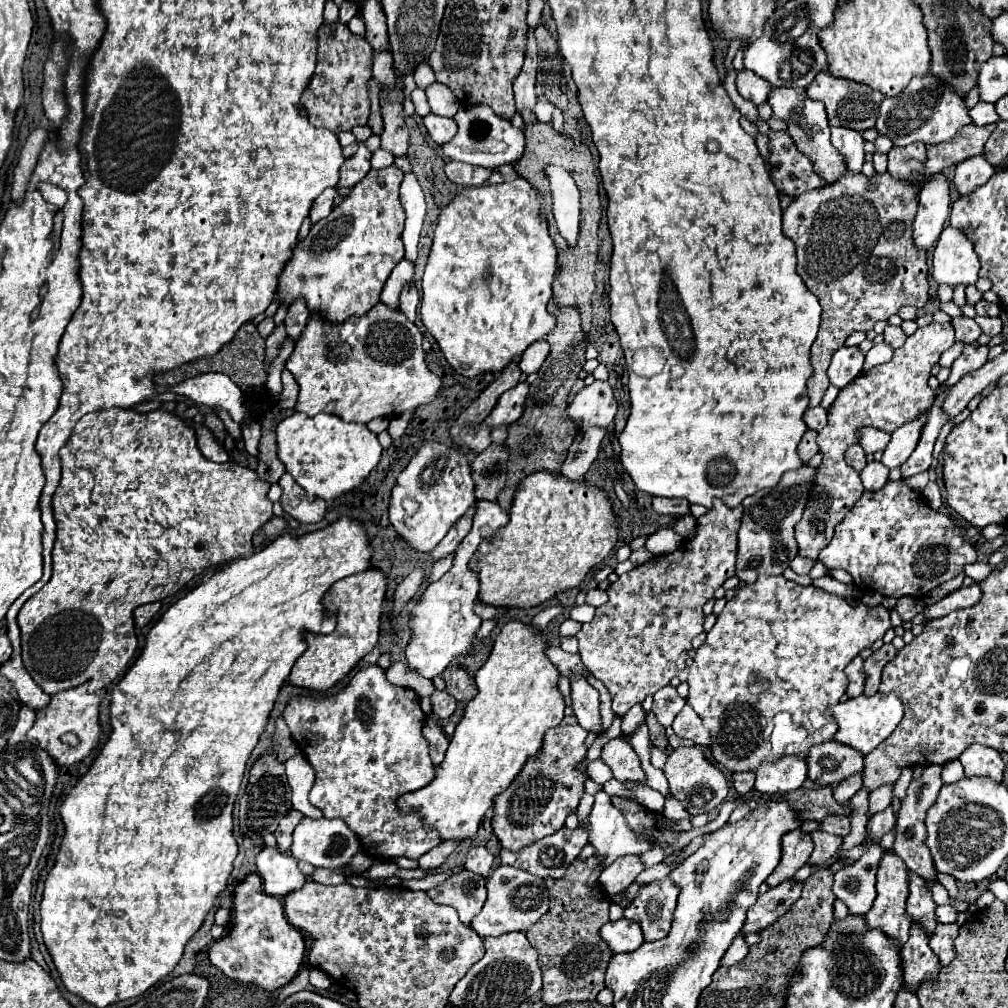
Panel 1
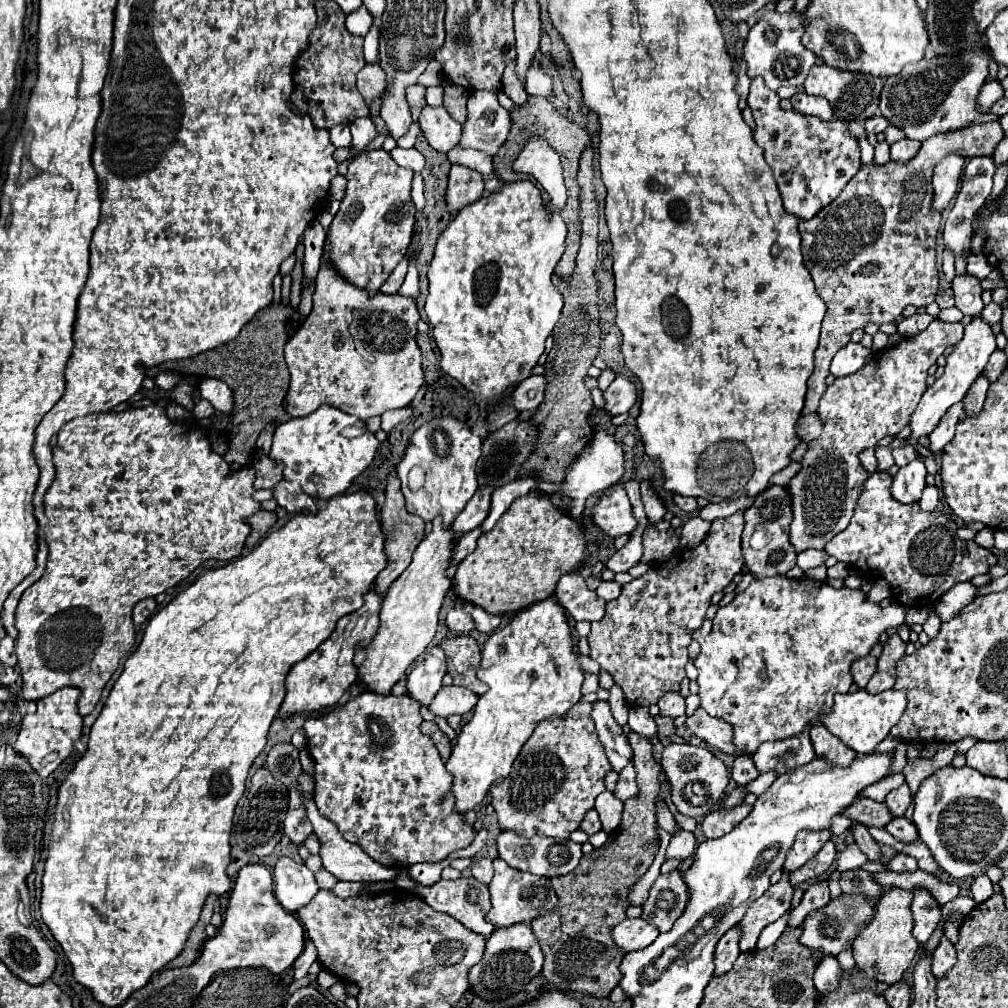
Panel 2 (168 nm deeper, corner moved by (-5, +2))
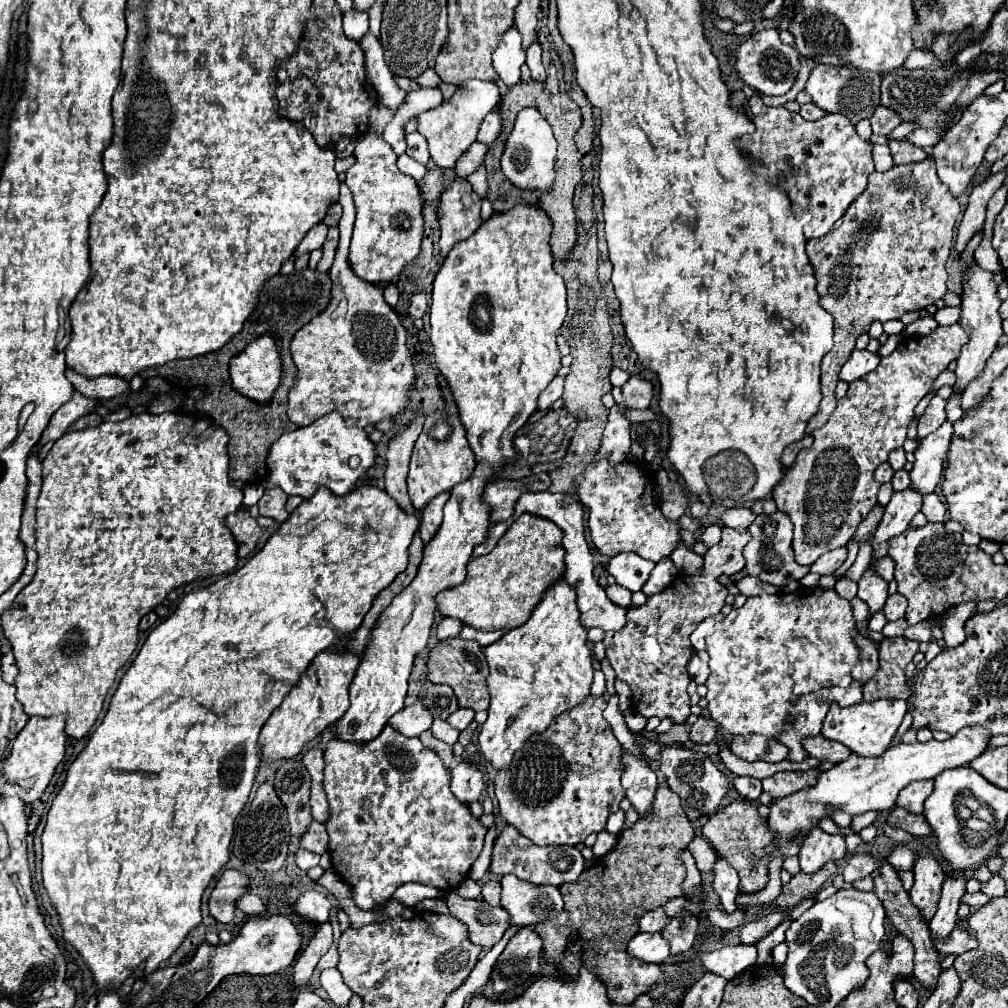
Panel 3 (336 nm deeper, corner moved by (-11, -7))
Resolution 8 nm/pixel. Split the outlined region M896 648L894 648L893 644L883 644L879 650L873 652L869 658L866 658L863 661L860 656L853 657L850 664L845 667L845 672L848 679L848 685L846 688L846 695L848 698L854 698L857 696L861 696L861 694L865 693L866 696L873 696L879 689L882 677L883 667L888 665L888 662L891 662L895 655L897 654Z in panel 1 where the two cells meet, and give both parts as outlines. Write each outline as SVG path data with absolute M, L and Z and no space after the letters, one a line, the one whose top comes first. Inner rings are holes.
M888 643L883 644L879 650L873 652L869 658L866 658L864 661L864 671L866 674L864 693L866 696L873 696L878 691L883 667L895 658L897 652L893 644Z
M860 656L853 657L850 664L845 667L848 679L846 695L848 698L861 696L864 693L866 674L864 671L864 661Z

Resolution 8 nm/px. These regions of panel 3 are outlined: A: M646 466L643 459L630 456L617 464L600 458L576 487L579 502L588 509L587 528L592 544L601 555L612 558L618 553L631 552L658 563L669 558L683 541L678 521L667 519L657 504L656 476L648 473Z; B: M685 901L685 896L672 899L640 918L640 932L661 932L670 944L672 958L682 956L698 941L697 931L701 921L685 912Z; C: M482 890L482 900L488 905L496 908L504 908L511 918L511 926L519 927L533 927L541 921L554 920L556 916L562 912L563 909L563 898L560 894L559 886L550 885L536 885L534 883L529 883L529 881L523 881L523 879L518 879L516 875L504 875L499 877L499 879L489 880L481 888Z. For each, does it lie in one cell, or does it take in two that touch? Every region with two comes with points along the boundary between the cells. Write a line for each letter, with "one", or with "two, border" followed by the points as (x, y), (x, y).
A: one
B: two, border (663, 907), (669, 922), (661, 932)
C: two, border (499, 877), (500, 892), (501, 907)

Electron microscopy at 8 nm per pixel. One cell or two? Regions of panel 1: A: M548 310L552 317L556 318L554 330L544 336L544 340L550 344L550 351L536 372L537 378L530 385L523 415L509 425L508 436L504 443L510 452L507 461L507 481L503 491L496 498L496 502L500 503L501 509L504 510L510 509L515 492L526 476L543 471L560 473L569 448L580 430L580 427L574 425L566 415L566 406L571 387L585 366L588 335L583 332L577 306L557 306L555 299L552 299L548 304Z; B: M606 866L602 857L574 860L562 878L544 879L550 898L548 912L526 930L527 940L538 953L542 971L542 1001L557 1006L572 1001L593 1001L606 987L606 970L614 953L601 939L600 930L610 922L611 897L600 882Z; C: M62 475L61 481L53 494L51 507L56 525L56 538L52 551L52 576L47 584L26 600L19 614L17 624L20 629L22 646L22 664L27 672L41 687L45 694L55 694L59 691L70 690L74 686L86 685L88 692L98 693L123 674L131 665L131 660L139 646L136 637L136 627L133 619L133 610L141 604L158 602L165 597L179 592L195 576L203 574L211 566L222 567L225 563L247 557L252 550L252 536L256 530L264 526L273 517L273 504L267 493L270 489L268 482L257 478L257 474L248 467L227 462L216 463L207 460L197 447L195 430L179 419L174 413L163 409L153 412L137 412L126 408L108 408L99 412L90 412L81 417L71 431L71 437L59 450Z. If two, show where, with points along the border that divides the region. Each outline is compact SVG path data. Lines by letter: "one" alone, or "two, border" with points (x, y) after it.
A: one
B: one
C: one

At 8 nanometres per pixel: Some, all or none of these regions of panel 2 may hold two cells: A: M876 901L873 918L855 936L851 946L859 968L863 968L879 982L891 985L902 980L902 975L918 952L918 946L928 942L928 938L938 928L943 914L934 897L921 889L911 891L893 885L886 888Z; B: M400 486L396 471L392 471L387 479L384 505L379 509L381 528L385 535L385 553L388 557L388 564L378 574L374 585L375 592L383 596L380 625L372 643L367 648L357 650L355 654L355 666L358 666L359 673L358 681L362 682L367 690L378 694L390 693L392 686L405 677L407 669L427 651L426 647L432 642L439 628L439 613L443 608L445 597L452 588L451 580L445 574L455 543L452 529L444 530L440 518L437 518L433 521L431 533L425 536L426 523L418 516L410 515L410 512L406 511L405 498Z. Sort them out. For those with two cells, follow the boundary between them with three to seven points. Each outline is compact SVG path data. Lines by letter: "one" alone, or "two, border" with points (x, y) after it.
A: two, border (913, 891), (910, 905), (913, 923), (911, 936), (919, 944)
B: two, border (425, 537), (415, 547), (411, 562), (387, 588), (384, 595)

